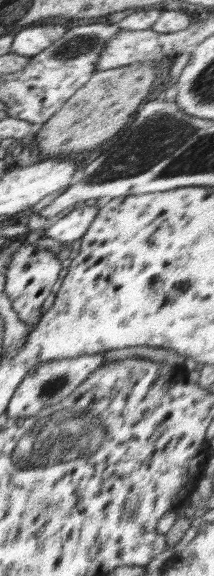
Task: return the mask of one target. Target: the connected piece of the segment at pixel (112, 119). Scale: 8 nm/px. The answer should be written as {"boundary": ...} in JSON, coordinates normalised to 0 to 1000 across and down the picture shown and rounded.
{"boundary":[[[631,109],[537,120],[449,123],[435,134],[393,149],[379,149],[168,229],[164,247],[182,264],[201,267],[192,276],[266,274],[266,271],[313,271],[313,267],[379,264],[379,260],[425,260],[491,245],[537,243],[547,229],[593,215],[603,205],[645,191],[640,186],[706,156],[738,125],[729,109]]]}

